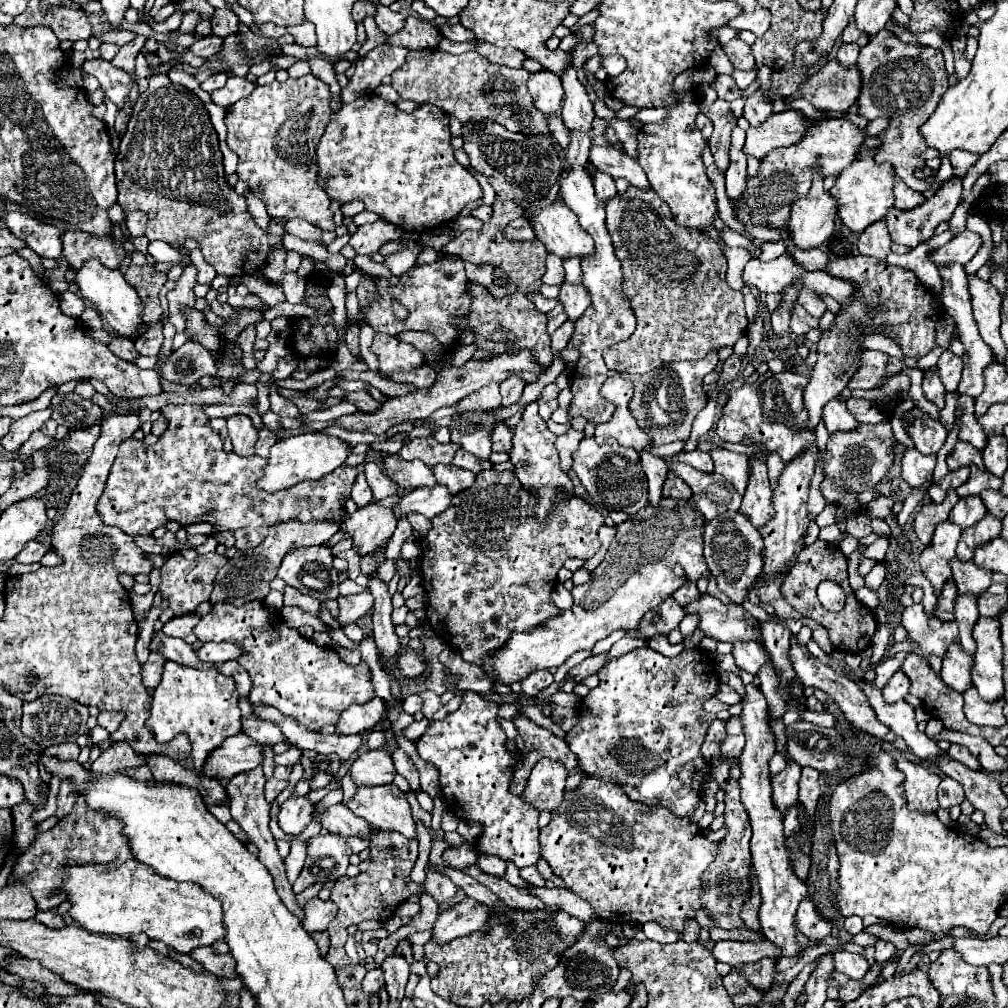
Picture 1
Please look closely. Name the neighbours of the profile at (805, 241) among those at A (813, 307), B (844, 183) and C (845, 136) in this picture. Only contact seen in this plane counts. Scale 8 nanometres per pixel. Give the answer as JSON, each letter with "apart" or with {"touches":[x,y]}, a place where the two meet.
{"A":"apart","B":{"touches":[836,204]},"C":{"touches":[804,194]}}

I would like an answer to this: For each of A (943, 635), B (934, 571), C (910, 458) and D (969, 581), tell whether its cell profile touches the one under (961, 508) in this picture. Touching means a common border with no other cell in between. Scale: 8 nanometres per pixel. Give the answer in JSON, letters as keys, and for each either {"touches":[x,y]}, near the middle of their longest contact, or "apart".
{"A":"apart","B":{"touches":[956,524]},"C":"apart","D":"apart"}

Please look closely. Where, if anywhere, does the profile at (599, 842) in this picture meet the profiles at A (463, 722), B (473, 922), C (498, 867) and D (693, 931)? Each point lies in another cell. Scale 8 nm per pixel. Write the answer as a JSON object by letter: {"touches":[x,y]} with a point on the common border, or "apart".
{"A":{"touches":[538,842]},"B":"apart","C":"apart","D":{"touches":[684,924]}}

